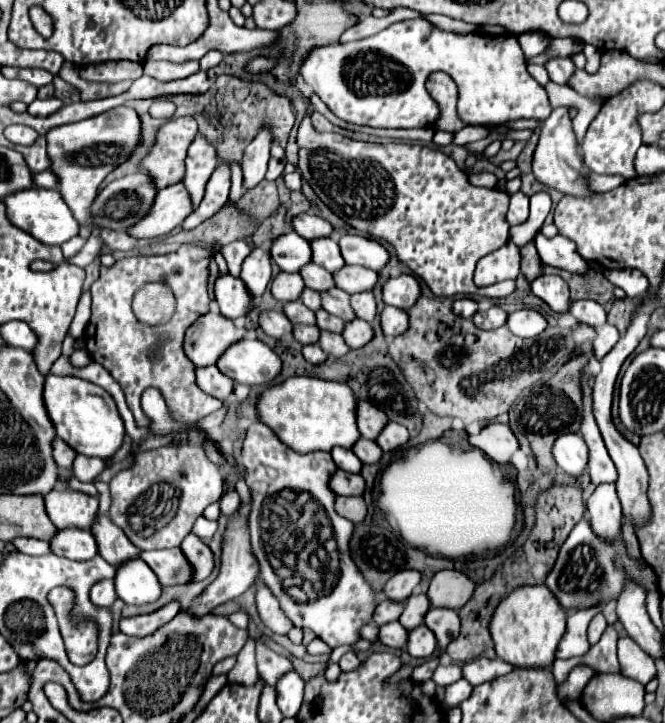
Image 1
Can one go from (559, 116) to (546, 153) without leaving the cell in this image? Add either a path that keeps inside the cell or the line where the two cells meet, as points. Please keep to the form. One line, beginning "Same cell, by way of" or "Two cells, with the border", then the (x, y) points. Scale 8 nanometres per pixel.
Same cell, by way of (544, 134)

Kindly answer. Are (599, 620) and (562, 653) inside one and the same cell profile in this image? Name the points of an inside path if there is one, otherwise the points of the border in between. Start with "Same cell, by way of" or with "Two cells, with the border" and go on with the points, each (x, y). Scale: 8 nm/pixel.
Two cells, with the border (592, 644), (590, 644), (588, 640), (588, 626), (591, 622), (591, 619), (597, 613), (601, 612)

